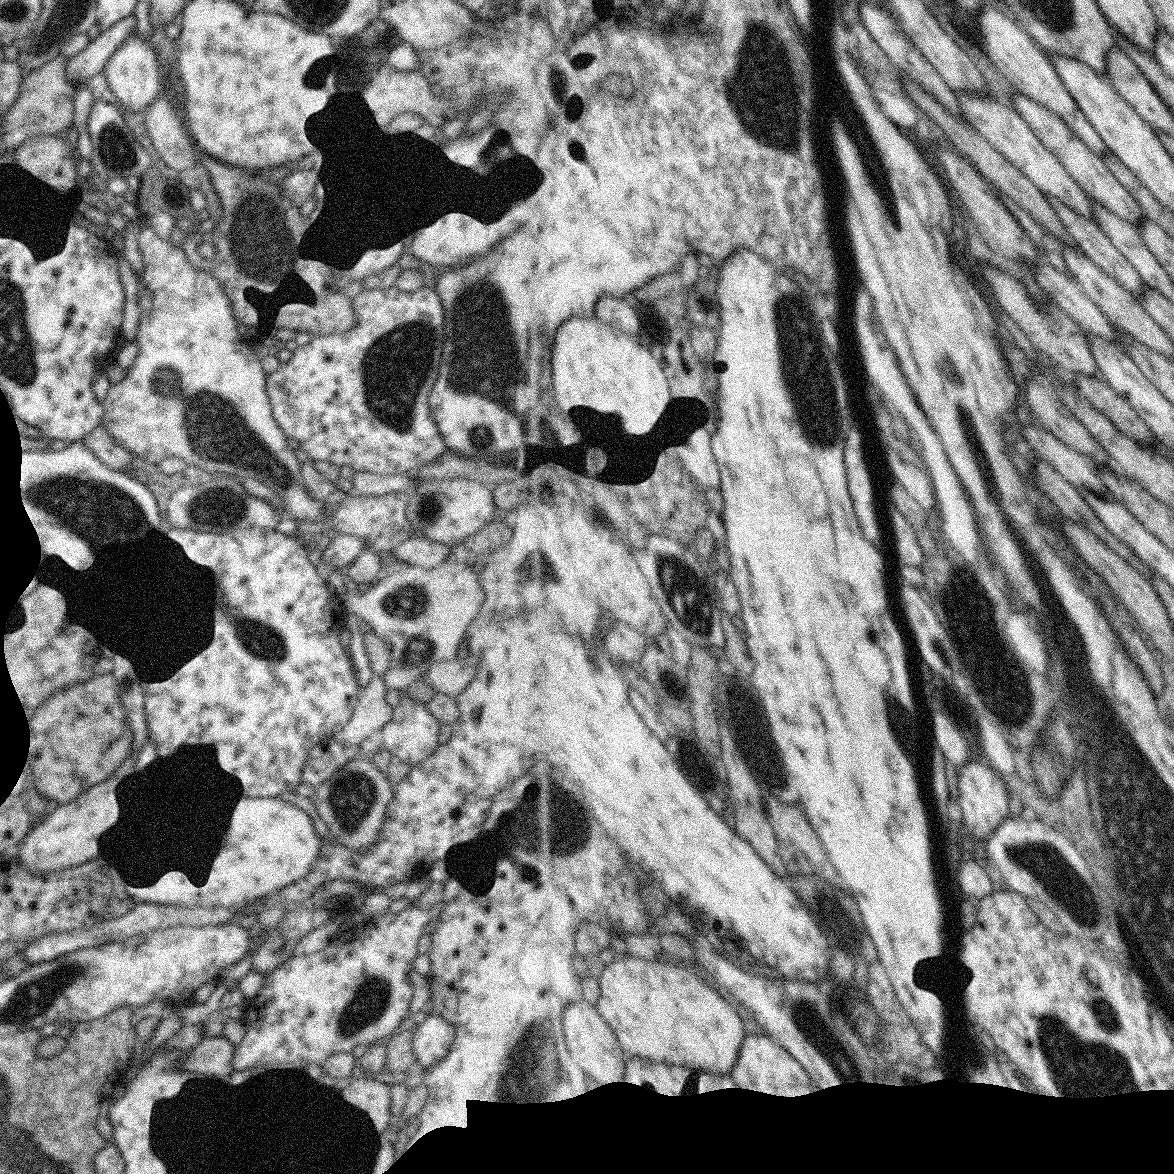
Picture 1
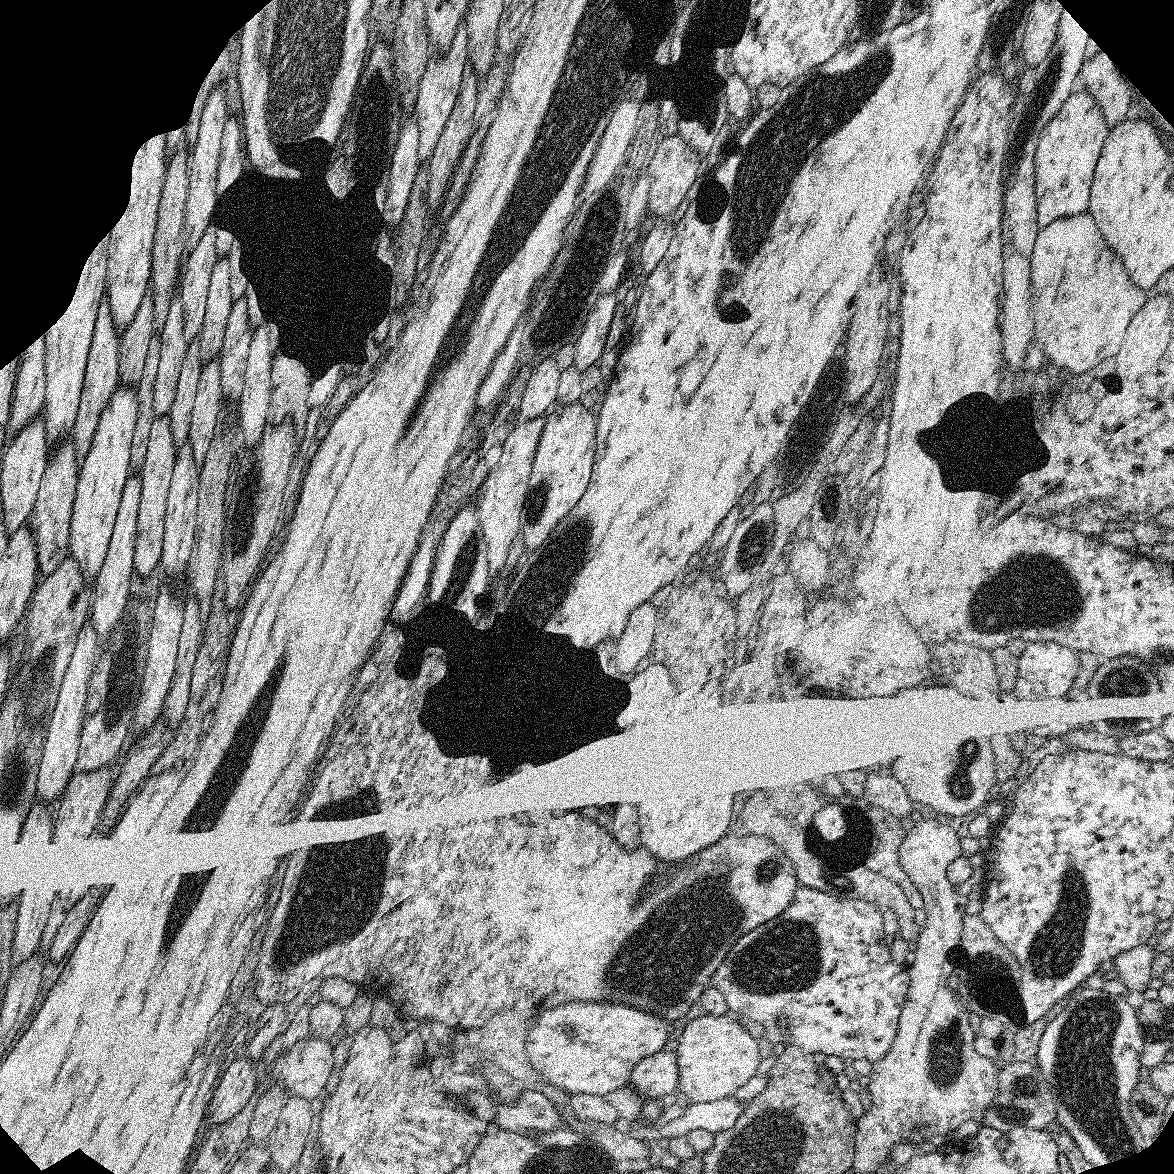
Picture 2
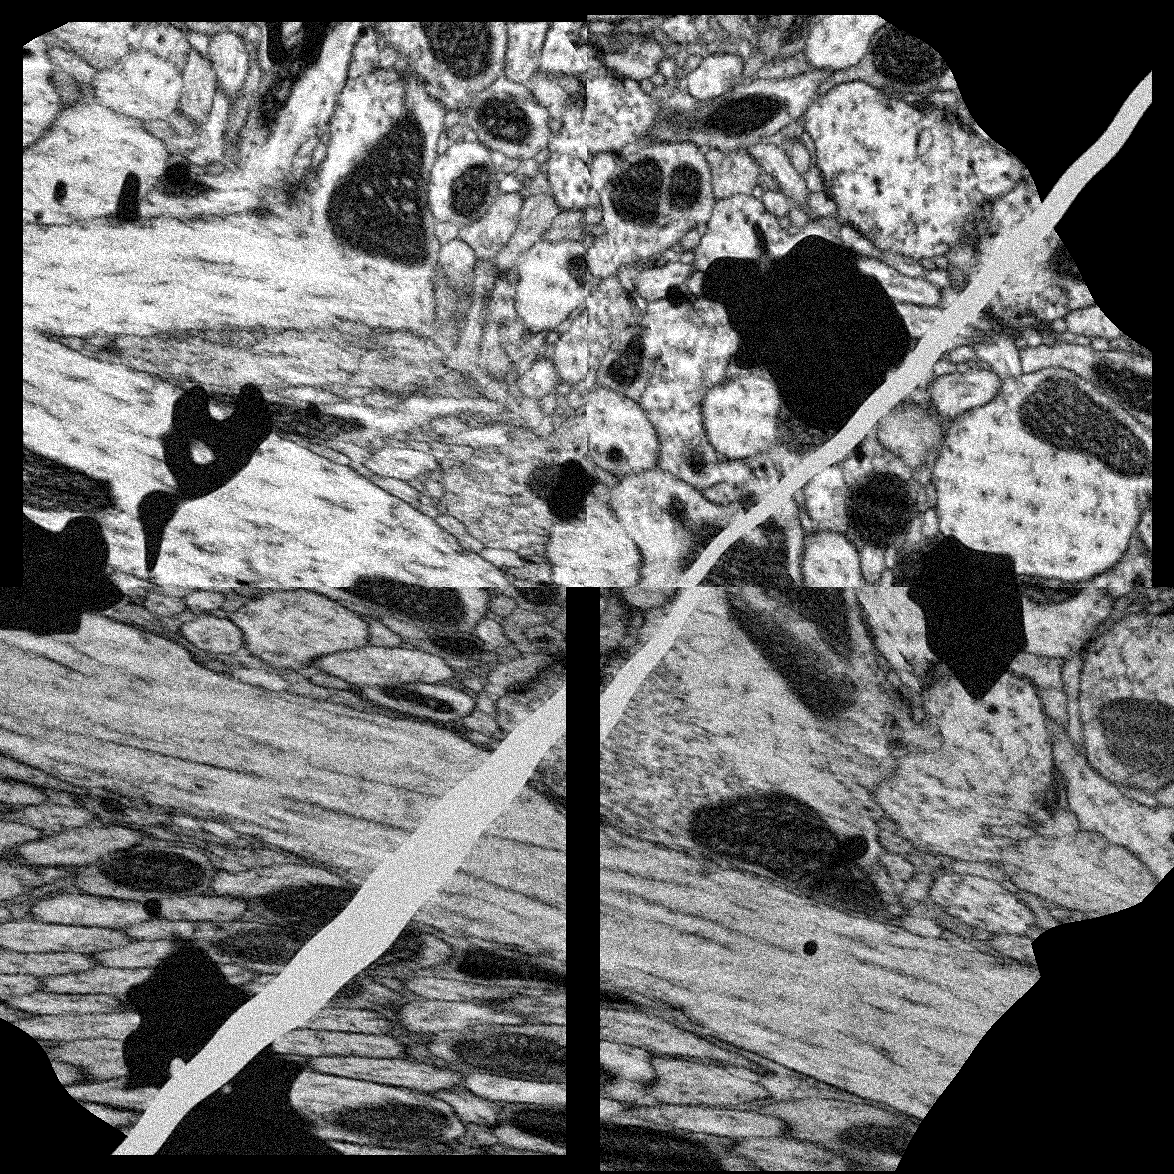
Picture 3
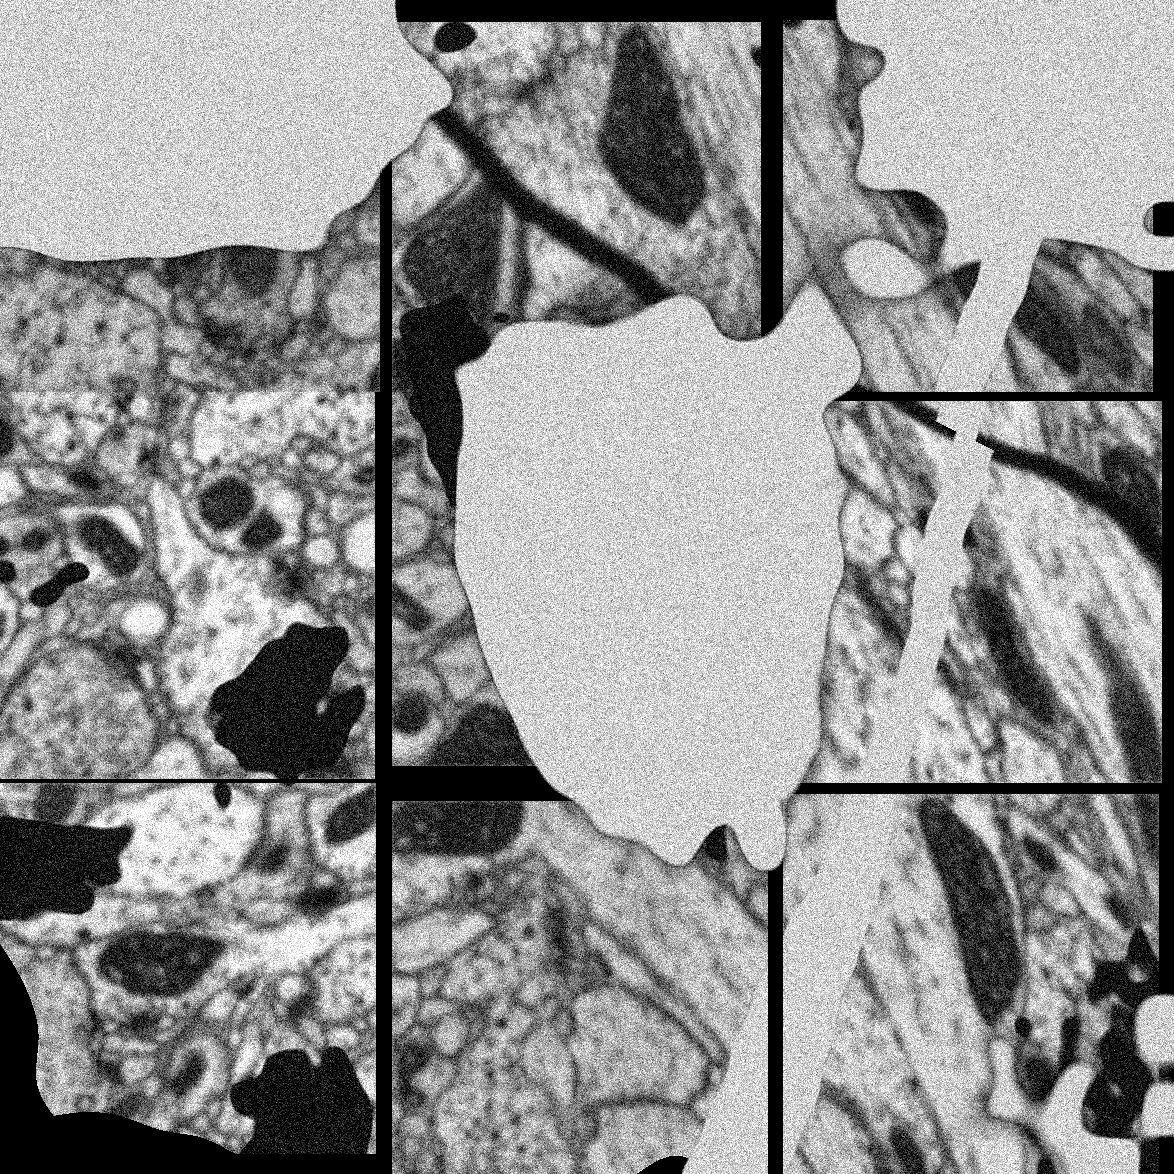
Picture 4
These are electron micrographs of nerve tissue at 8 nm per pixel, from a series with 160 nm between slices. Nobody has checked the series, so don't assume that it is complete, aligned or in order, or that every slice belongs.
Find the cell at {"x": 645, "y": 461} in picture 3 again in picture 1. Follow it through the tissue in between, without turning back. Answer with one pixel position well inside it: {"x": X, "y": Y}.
{"x": 448, "y": 513}

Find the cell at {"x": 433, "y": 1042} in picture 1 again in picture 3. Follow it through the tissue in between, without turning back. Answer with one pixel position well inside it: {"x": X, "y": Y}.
{"x": 229, "y": 57}

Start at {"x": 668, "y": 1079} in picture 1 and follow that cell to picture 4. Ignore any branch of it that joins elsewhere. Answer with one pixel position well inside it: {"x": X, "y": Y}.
{"x": 646, "y": 1146}

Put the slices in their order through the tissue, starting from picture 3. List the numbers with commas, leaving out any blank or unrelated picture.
3, 4, 2, 1

